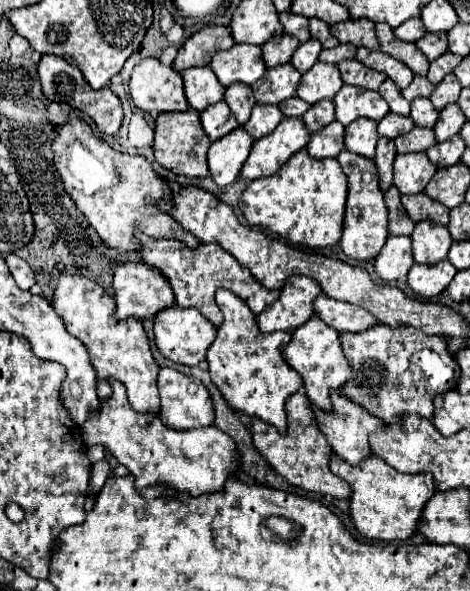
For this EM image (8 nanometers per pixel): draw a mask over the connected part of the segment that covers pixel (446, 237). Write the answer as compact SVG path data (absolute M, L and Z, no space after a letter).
M420 221L412 233L412 253L416 263L434 265L446 259L446 253L452 245L448 229L434 221Z

